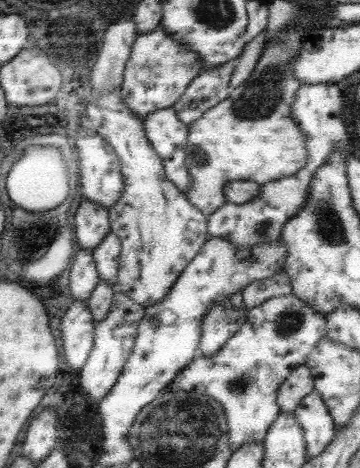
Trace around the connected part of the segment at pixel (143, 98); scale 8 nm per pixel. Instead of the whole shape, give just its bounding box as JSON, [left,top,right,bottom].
[120,23,204,119]

